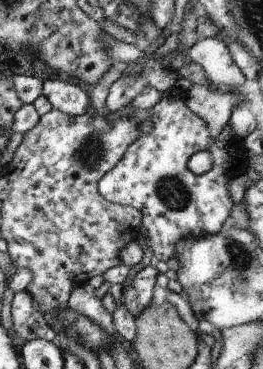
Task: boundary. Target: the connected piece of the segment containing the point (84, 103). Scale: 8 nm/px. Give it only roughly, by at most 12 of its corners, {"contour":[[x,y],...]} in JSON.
{"contour":[[43,80],[42,95],[72,117],[86,113],[90,96],[63,80]]}

